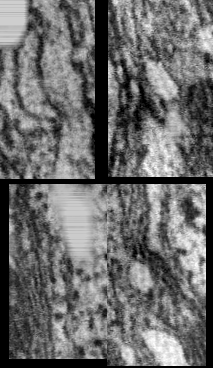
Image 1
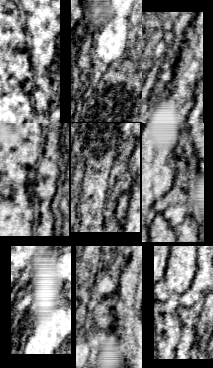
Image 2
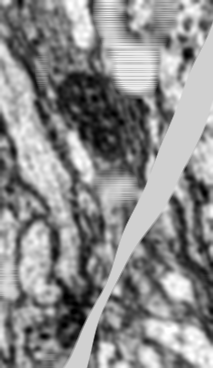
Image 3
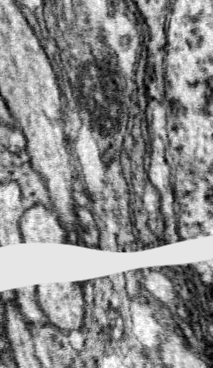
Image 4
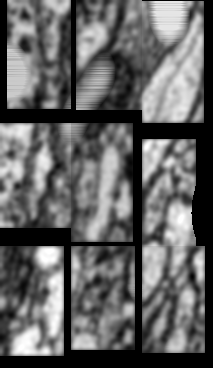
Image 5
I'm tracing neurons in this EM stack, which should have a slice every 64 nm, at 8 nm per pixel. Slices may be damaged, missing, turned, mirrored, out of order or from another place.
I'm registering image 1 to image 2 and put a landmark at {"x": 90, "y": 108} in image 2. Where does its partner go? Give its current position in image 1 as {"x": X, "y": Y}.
{"x": 23, "y": 283}

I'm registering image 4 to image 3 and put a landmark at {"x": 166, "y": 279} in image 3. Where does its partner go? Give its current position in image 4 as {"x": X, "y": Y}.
{"x": 149, "y": 282}

